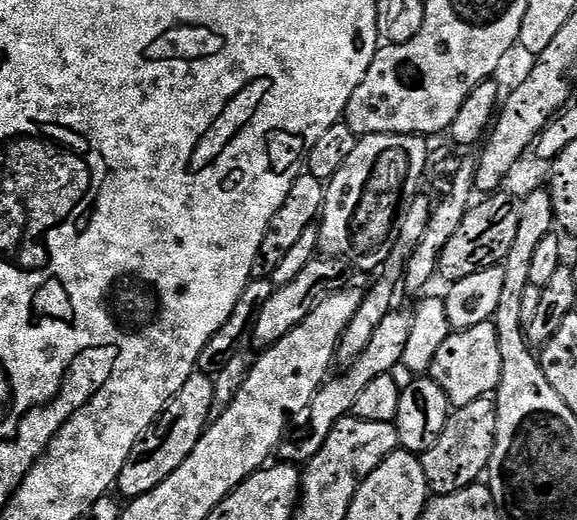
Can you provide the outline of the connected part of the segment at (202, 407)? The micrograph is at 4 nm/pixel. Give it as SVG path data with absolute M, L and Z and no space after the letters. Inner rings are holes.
M199 372L191 374L184 387L174 395L171 402L149 428L134 444L130 456L126 456L126 464L122 464L122 472L116 477L115 489L120 490L119 497L131 500L158 488L190 452L194 452L194 444L203 436L210 425L212 405L214 404L214 381L209 375Z

